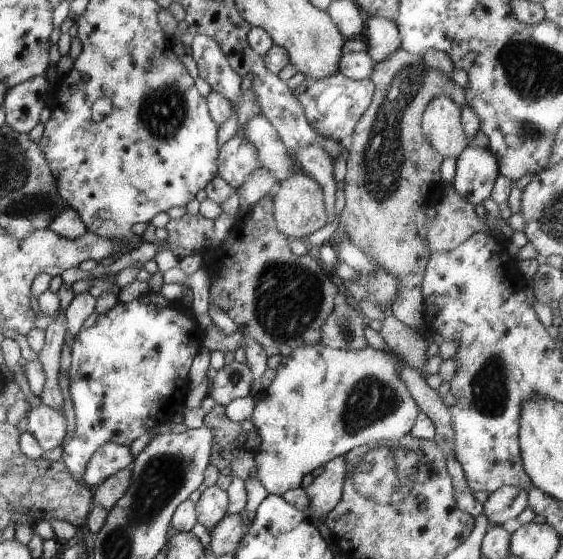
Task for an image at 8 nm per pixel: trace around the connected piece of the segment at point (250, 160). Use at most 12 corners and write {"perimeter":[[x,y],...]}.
{"perimeter":[[234,136],[219,147],[217,175],[235,189],[260,168],[256,147]]}

